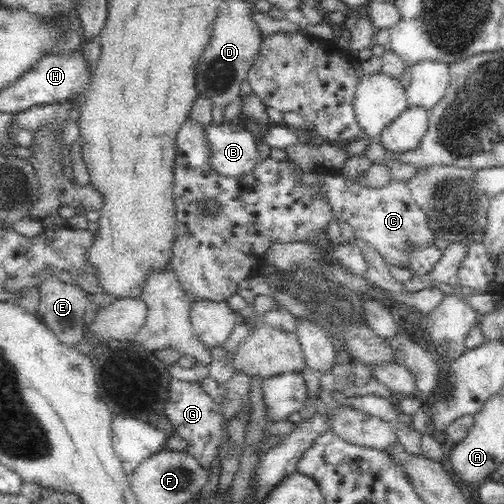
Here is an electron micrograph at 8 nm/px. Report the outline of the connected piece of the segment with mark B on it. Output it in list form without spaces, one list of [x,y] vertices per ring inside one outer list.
[[[228,122],[210,124],[205,128],[205,132],[210,141],[210,149],[212,149],[212,166],[226,176],[250,174],[261,159],[256,150],[256,140],[254,140],[252,132],[242,124],[228,124]]]

